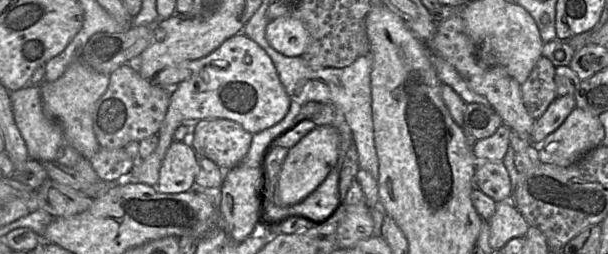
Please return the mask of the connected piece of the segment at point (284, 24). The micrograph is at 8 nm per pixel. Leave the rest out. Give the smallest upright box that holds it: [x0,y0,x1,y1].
[265,17,309,57]

